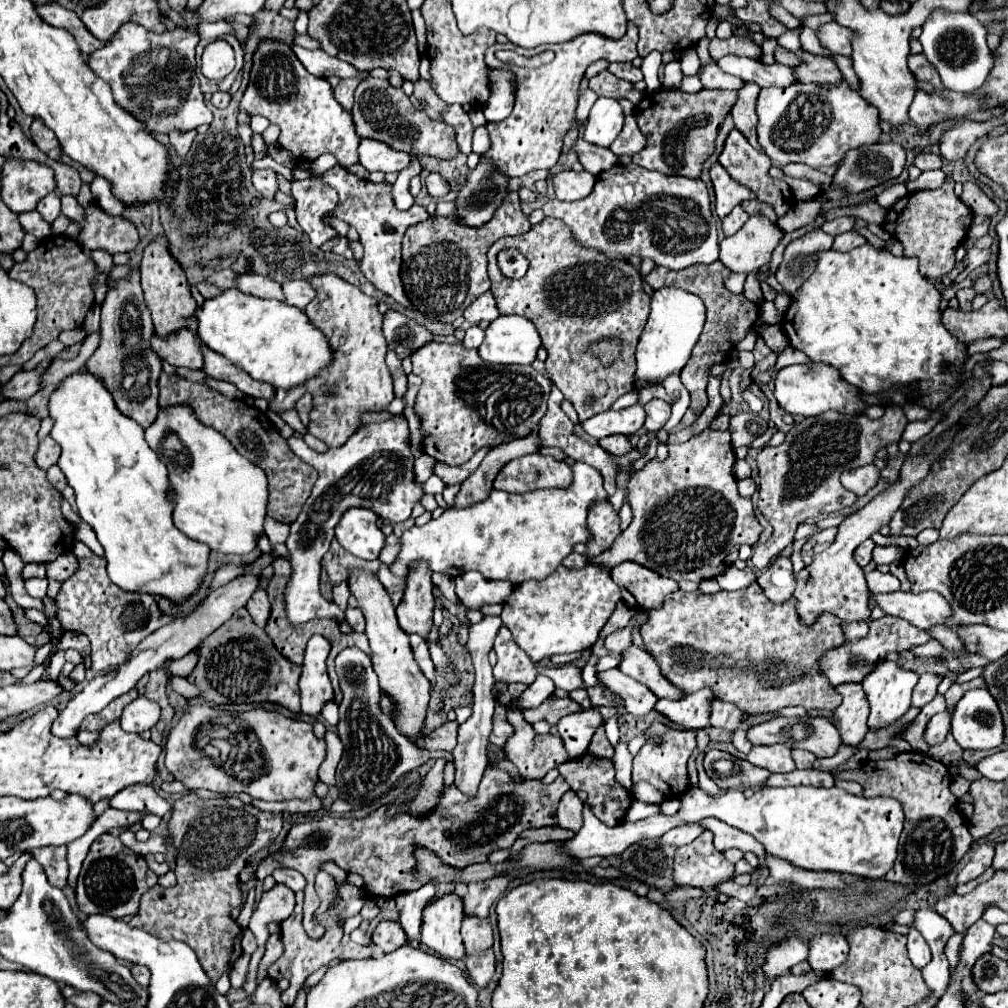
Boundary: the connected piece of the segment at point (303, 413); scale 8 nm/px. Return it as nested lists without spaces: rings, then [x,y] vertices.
[[[305,393],[305,395],[297,401],[295,409],[297,409],[299,417],[301,417],[301,423],[307,425],[307,423],[309,423],[309,411],[313,409],[313,395],[311,395],[311,393]]]

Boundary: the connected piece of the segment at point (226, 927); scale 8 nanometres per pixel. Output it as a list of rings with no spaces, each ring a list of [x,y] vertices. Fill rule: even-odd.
[[[183,795],[175,801],[171,819],[169,819],[169,837],[173,839],[173,847],[177,849],[177,885],[161,887],[155,885],[153,889],[145,891],[140,899],[139,913],[129,921],[131,927],[141,927],[143,931],[151,933],[157,939],[169,941],[177,939],[187,943],[199,957],[199,963],[211,983],[215,985],[221,975],[229,975],[233,971],[233,963],[241,957],[241,933],[243,929],[231,917],[231,909],[243,903],[243,891],[239,887],[239,873],[247,865],[247,859],[261,849],[269,847],[279,831],[281,831],[281,813],[267,813],[259,811],[251,805],[245,805],[237,799],[237,795],[219,797],[219,799],[199,799],[191,795]]]

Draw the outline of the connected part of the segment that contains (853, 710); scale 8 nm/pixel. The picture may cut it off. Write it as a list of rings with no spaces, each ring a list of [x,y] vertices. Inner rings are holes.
[[[843,683],[837,685],[837,693],[841,693],[843,703],[835,709],[834,716],[835,727],[841,733],[843,743],[857,745],[863,741],[867,733],[867,717],[869,717],[869,703],[865,697],[865,691],[861,683]]]

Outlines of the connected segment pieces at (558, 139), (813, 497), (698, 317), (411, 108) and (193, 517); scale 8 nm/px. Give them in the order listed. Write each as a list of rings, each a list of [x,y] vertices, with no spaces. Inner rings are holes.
[[[627,23],[627,33],[621,39],[609,39],[599,33],[583,33],[571,41],[547,45],[551,51],[555,51],[555,59],[549,65],[541,65],[537,69],[511,67],[519,81],[515,109],[511,117],[499,123],[487,123],[491,147],[485,157],[493,161],[493,167],[505,177],[521,177],[533,169],[553,169],[563,149],[563,137],[573,125],[577,89],[585,69],[597,59],[633,61],[637,57],[635,45],[637,27],[633,23]]]
[[[897,405],[885,407],[885,415],[877,421],[871,421],[865,415],[853,417],[829,411],[821,417],[809,417],[793,425],[781,445],[763,447],[755,457],[761,475],[757,507],[773,525],[773,537],[767,543],[755,547],[751,565],[765,569],[771,559],[793,541],[799,523],[805,519],[851,507],[857,497],[839,483],[841,471],[873,463],[883,447],[901,441],[905,425],[907,419]]]
[[[665,287],[661,291],[655,291],[651,299],[649,321],[643,329],[643,335],[635,351],[637,357],[635,381],[661,385],[665,377],[681,371],[683,365],[689,361],[695,343],[699,341],[703,323],[705,323],[705,305],[693,293],[675,287]]]
[[[369,77],[369,81],[361,81],[355,89],[355,105],[351,109],[353,123],[359,137],[373,137],[379,141],[385,141],[397,151],[413,153],[413,155],[435,155],[441,159],[449,159],[455,153],[459,153],[459,147],[455,143],[455,131],[451,125],[443,121],[431,119],[427,113],[419,111],[411,99],[403,93],[403,89],[393,87],[385,79]],[[363,101],[363,107],[361,107]]]
[[[189,405],[161,407],[157,419],[145,429],[145,441],[151,449],[155,447],[155,453],[169,469],[167,497],[173,503],[173,523],[179,531],[225,555],[243,555],[257,547],[267,507],[267,477],[263,469],[241,457],[217,429],[203,425]]]

